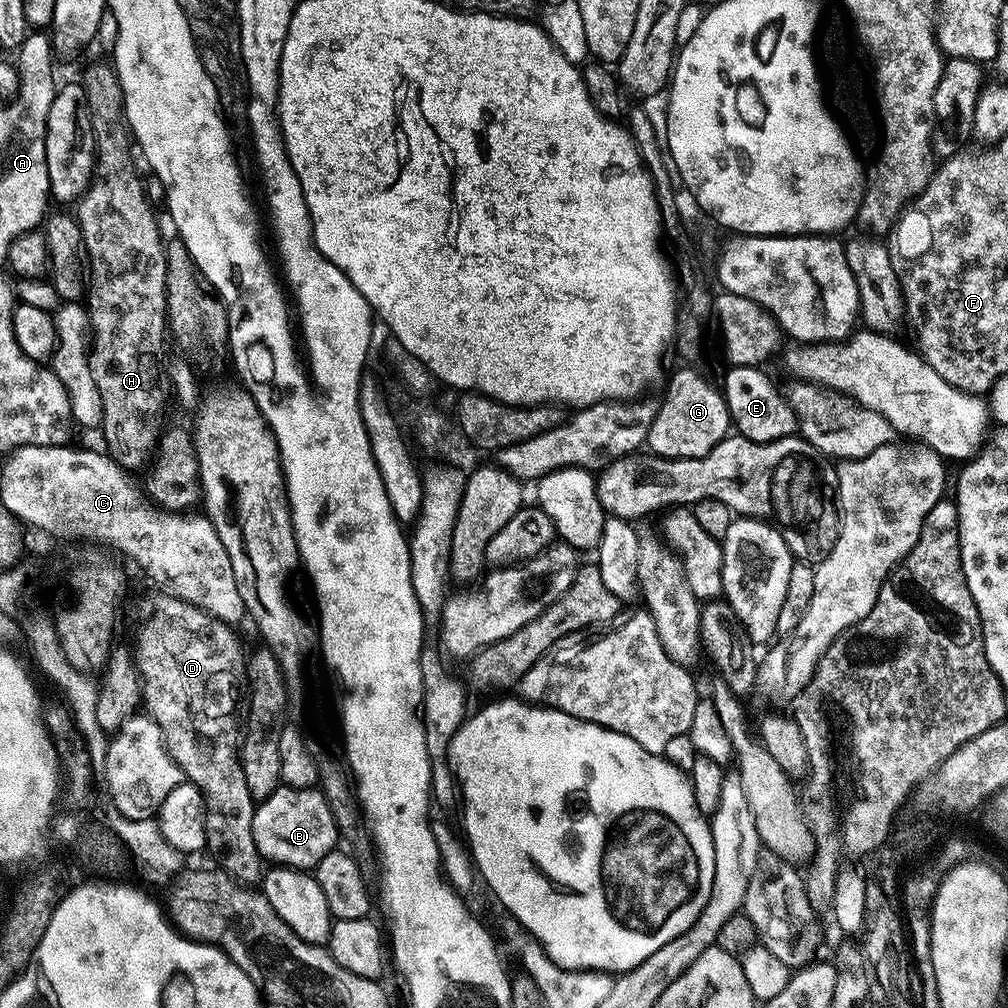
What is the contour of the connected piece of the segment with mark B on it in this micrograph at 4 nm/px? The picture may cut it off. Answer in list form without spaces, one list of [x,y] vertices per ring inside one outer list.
[[[276,788],[270,798],[256,804],[252,829],[261,857],[276,866],[312,870],[337,847],[338,829],[332,807],[323,791],[316,788]]]

